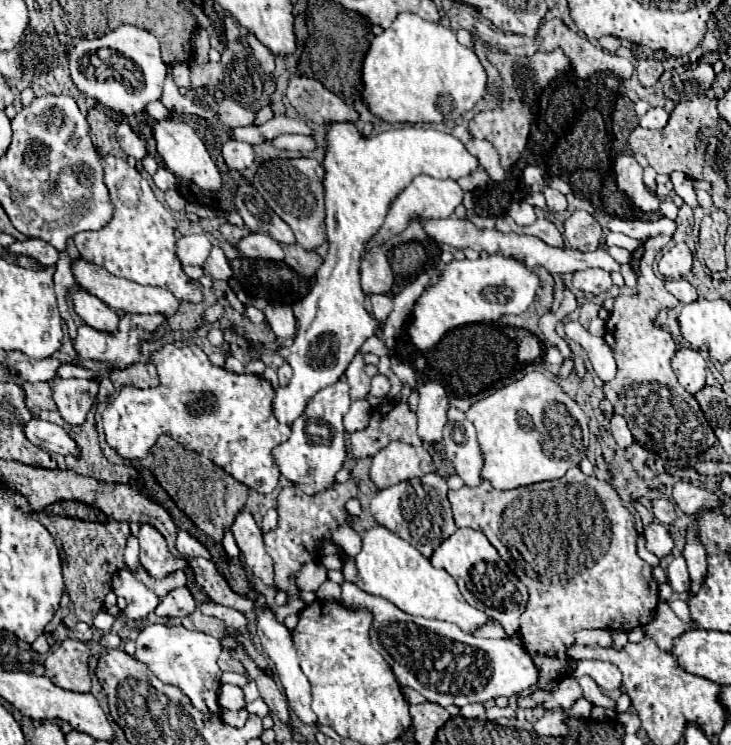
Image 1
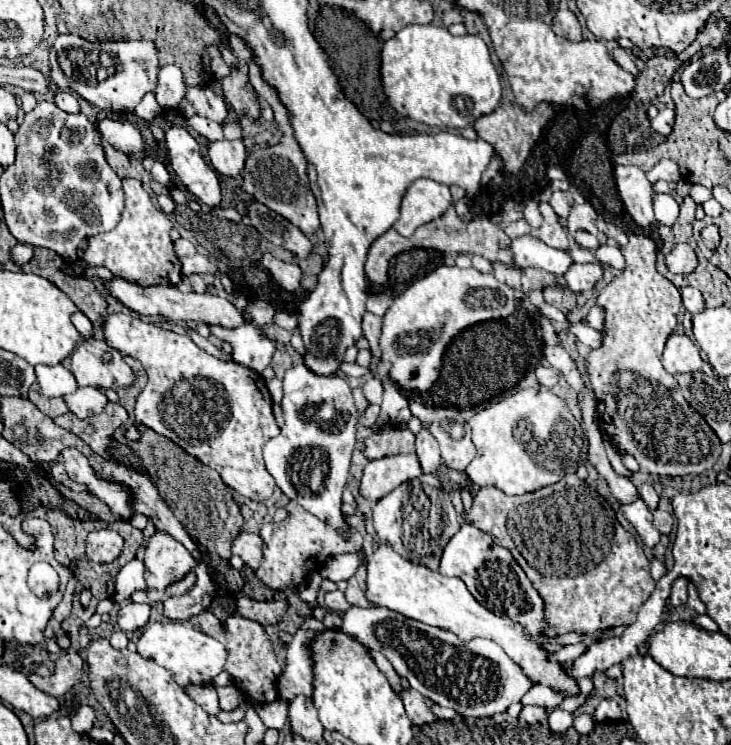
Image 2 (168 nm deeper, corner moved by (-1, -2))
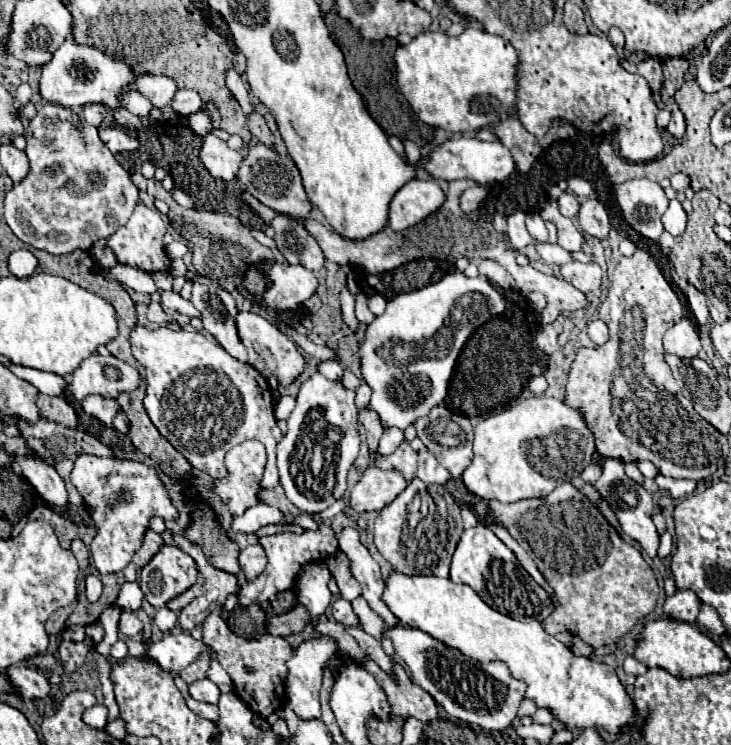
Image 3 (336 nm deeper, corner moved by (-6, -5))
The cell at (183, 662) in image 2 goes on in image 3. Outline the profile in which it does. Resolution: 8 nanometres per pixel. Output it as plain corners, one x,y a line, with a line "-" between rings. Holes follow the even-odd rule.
187,631
165,633
161,641
151,643
147,657
151,657
161,669
171,675
179,675
187,665
191,665
201,653
211,651
201,639
191,637

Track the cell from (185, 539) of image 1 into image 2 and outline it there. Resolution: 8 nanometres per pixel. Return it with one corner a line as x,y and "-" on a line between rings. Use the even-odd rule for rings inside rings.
156,532
144,550
144,580
152,590
166,590
196,566
192,554
170,534

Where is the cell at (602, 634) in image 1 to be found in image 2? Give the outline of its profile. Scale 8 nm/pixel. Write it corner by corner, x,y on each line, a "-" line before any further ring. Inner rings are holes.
462,522
460,530
450,538
450,542
444,548
442,562
440,562
440,574
456,576
456,578
464,580
470,594
484,608
488,608
494,614
510,616
512,620
526,626
526,630
532,636
542,636
546,642
560,644
560,646
576,644
580,640
580,634
576,634
576,632
568,632
568,634
560,634
560,636
546,634
548,624
546,624
546,616
544,616
544,600
540,598
540,594
528,580
524,570
518,566
518,574
516,574
514,566
518,566
514,556
506,548
498,546
490,534
474,528
470,522

